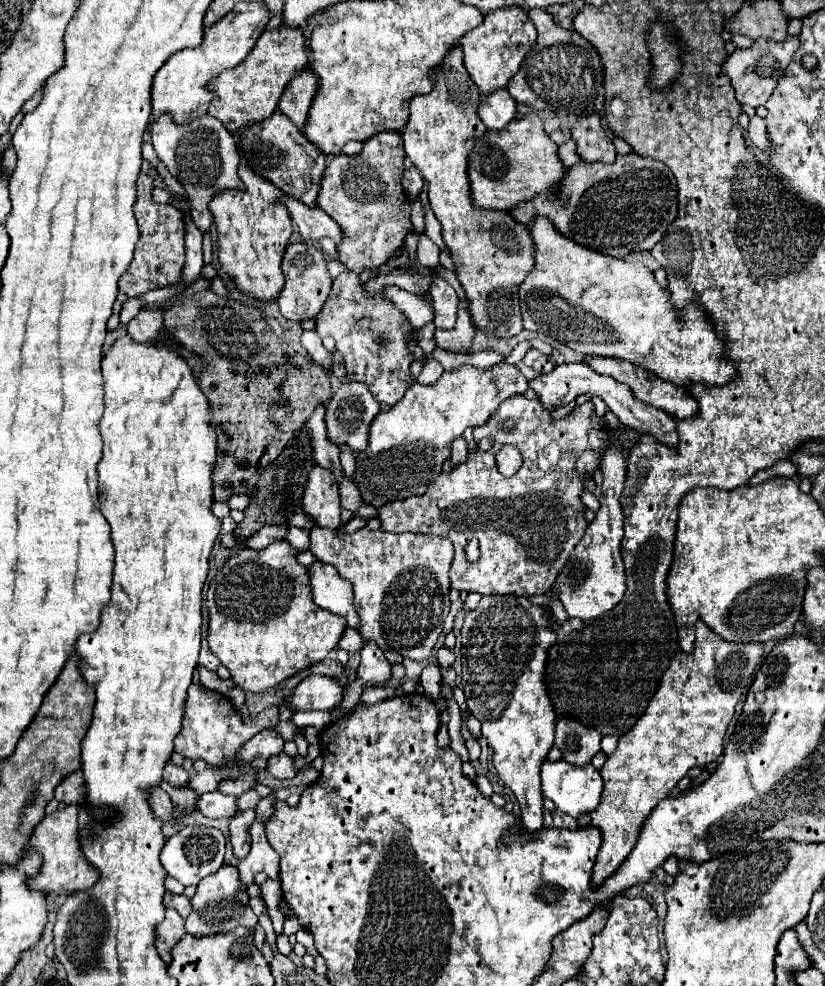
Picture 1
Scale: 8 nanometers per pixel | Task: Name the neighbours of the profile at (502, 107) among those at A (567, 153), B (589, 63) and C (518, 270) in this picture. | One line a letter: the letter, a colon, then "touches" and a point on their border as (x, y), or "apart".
A: apart
B: touches (511, 96)
C: touches (478, 115)

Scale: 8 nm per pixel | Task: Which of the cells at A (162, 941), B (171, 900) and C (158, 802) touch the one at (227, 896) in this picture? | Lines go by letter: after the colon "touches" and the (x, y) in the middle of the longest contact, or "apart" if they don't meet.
A: touches (184, 926)
B: touches (191, 910)
C: apart

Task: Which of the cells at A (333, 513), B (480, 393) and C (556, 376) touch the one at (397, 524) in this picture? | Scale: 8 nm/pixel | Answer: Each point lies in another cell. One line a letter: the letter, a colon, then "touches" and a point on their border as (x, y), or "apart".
A: apart
B: touches (412, 495)
C: touches (542, 406)

